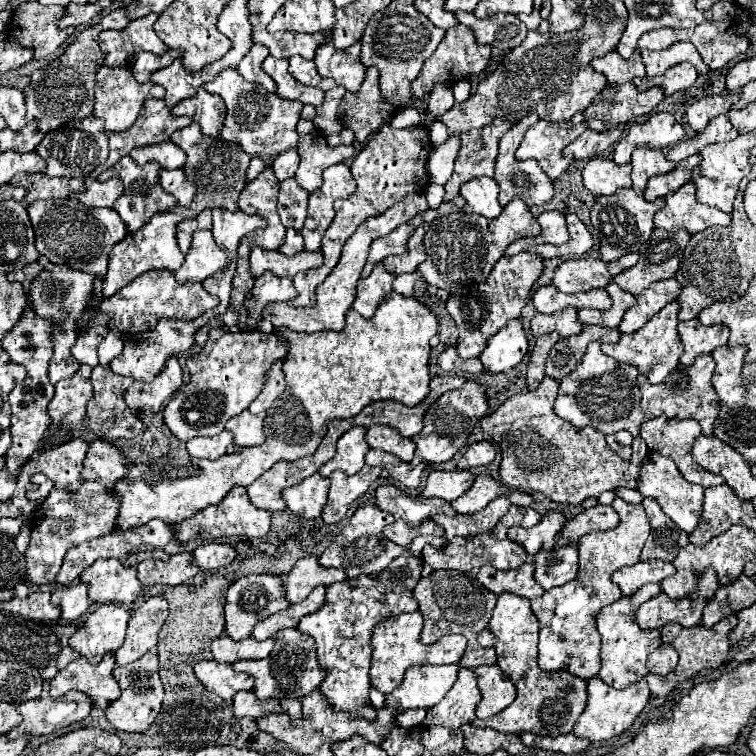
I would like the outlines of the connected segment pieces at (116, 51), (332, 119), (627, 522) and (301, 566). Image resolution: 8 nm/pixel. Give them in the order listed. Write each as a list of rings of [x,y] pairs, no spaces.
[[[145,15],[131,21],[121,31],[103,31],[99,35],[99,45],[109,67],[131,67],[137,59],[137,53],[149,51],[155,55],[165,53],[169,47],[155,35],[153,23],[157,15]]]
[[[335,87],[331,91],[325,93],[325,101],[323,105],[319,105],[315,109],[315,119],[313,119],[313,125],[325,133],[325,135],[333,135],[333,133],[339,133],[343,129],[343,123],[339,121],[337,117],[337,107],[339,107],[339,101],[341,97],[345,95],[345,89],[343,87]]]
[[[623,499],[613,501],[613,509],[621,521],[613,531],[593,531],[577,541],[579,573],[573,581],[545,591],[531,601],[531,609],[539,619],[539,657],[537,663],[543,671],[565,669],[577,677],[593,677],[599,673],[599,633],[595,629],[595,615],[621,597],[621,589],[611,581],[615,569],[639,563],[639,553],[649,537],[649,521],[643,505],[631,505]]]
[[[315,555],[299,559],[293,571],[285,577],[285,593],[291,603],[303,601],[317,585],[333,585],[337,581],[345,581],[345,569],[325,569],[319,565]]]

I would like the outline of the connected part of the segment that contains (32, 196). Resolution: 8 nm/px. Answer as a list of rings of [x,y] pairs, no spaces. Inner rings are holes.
[[[19,173],[11,179],[11,185],[25,187],[23,203],[29,205],[37,199],[61,199],[69,197],[73,191],[83,191],[83,179],[65,179],[65,177],[47,177],[45,173]]]

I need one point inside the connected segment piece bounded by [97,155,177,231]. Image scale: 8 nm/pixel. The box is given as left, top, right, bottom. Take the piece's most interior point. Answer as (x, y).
(143, 197)

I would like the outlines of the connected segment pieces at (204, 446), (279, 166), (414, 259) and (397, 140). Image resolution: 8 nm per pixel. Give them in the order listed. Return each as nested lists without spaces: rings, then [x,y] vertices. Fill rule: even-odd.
[[[223,431],[215,437],[195,437],[187,441],[187,451],[191,457],[205,457],[205,459],[219,459],[227,453],[229,445],[233,445],[233,433]]]
[[[291,149],[289,153],[281,153],[281,157],[273,159],[271,169],[279,181],[285,181],[295,175],[297,165],[299,165],[299,153],[295,149]]]
[[[407,251],[403,255],[389,255],[383,265],[389,273],[393,275],[401,275],[401,273],[413,273],[417,271],[417,267],[425,261],[425,253],[423,251]]]
[[[411,127],[411,129],[381,129],[369,145],[353,159],[351,173],[357,181],[357,191],[337,201],[335,205],[335,219],[329,225],[327,233],[323,235],[323,265],[309,271],[309,273],[297,273],[293,277],[293,285],[297,289],[297,297],[289,301],[289,305],[295,307],[309,307],[315,305],[315,289],[325,281],[325,277],[333,271],[333,267],[339,263],[341,247],[345,241],[357,231],[357,227],[373,217],[385,213],[389,207],[399,203],[407,193],[425,193],[429,187],[429,177],[425,175],[425,161],[429,153],[433,151],[433,145],[429,141],[427,129],[423,127]]]

